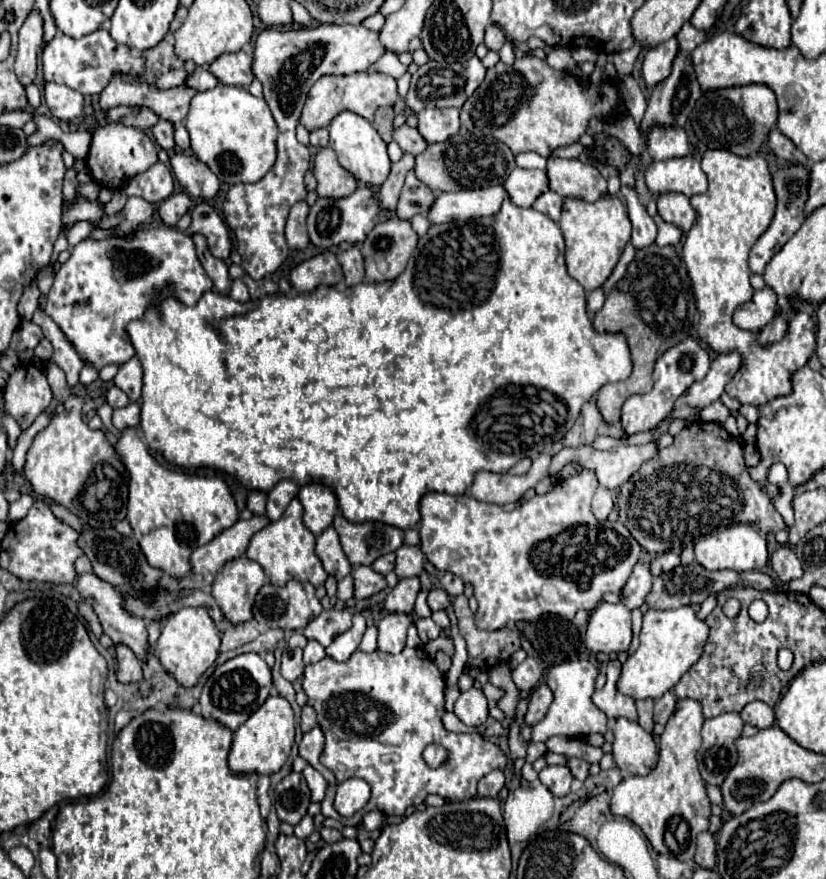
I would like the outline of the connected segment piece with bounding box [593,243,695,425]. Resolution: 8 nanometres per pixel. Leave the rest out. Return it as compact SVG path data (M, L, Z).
M655 243L649 245L647 249L639 249L635 253L635 259L627 267L627 275L607 295L601 311L597 311L593 315L593 327L597 333L623 333L625 335L627 345L631 349L631 361L633 361L633 373L625 381L603 385L597 393L597 407L599 407L599 413L603 415L603 421L607 425L619 423L619 413L621 413L623 401L629 395L651 391L651 385L653 385L651 373L653 373L653 365L655 365L657 357L663 355L673 345L677 345L679 341L683 341L689 335L693 321L695 321L693 287L691 287L691 279L687 275L687 269L681 265L681 259L677 257L677 251L673 247L659 247Z

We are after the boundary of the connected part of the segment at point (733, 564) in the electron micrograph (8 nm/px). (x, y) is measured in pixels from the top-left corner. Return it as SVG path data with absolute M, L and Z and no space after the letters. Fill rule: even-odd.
M735 523L723 529L715 529L713 533L701 535L694 545L695 560L709 571L717 569L733 569L733 571L753 571L763 569L769 561L766 538L759 535L751 524Z

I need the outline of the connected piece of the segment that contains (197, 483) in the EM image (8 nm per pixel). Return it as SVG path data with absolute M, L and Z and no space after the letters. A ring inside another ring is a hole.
M125 429L115 449L131 475L126 517L147 563L173 579L187 577L191 573L189 555L193 547L207 545L217 533L229 529L237 521L237 505L227 483L219 475L197 477L159 465L135 429Z

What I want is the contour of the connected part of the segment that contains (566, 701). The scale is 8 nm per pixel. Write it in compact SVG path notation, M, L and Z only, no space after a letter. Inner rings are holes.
M567 659L551 667L547 673L547 685L553 691L553 703L549 705L545 717L537 725L533 725L531 741L545 743L553 735L563 735L569 739L585 739L591 733L605 733L607 717L591 701L597 675L599 675L599 669L589 659Z

